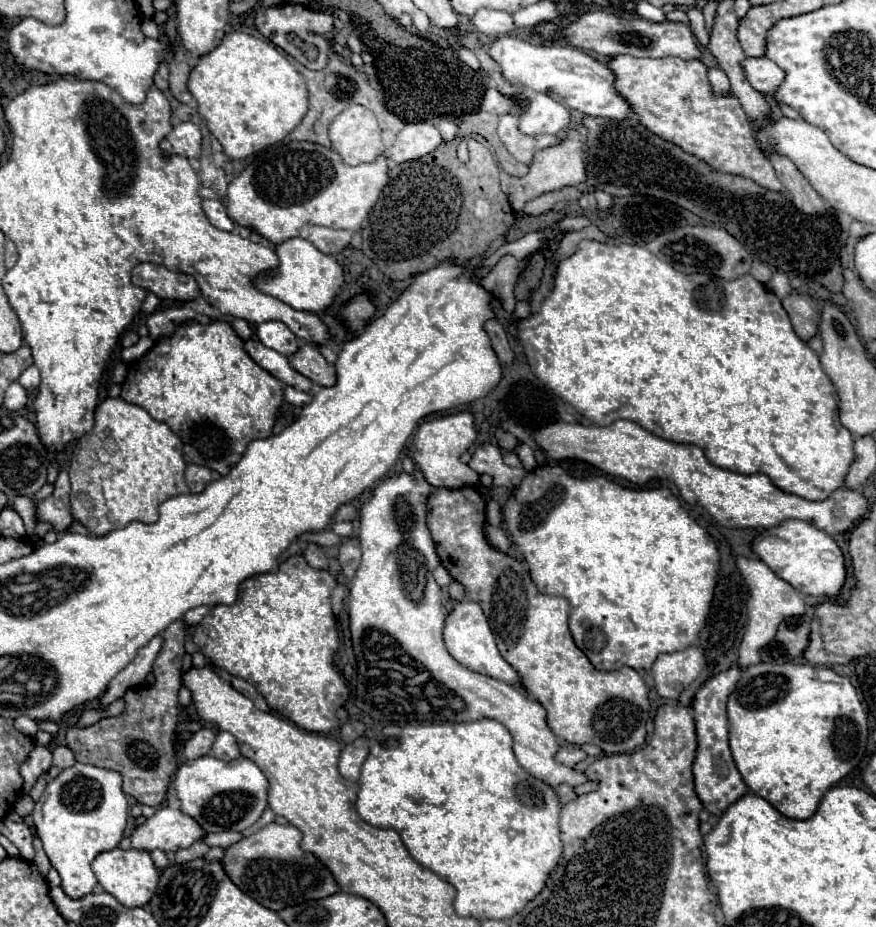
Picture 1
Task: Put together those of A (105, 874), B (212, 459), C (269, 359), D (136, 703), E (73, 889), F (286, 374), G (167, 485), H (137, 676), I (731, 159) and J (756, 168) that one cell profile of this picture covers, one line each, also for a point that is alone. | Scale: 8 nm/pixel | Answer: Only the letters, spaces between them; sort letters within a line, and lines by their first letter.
A
B
C F
D
E
G
H
I J

